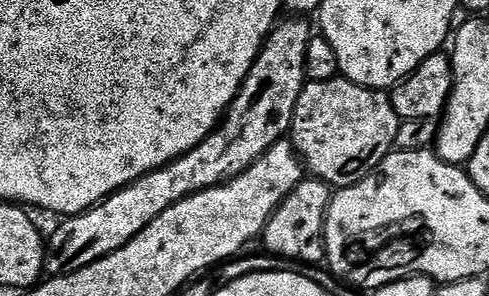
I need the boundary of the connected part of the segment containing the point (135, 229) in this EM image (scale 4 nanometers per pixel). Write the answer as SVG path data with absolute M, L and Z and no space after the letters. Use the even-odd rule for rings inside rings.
M286 18L280 19L267 35L267 40L263 44L263 49L253 62L245 82L239 87L235 101L227 109L219 127L213 129L207 137L201 141L193 150L189 150L184 156L177 157L176 160L166 164L164 168L159 168L156 172L145 174L137 178L129 186L117 190L111 196L106 196L103 201L90 208L80 216L68 216L55 228L55 233L49 236L45 244L47 262L45 272L47 276L68 276L70 272L81 270L125 246L153 218L165 214L169 206L173 206L179 200L187 196L197 194L206 188L212 188L218 184L223 184L227 180L233 179L237 174L241 174L253 161L269 146L273 146L278 140L284 139L290 133L293 114L297 106L297 98L301 94L303 85L307 80L305 74L305 50L309 50L309 42L313 35L313 24L307 18Z

